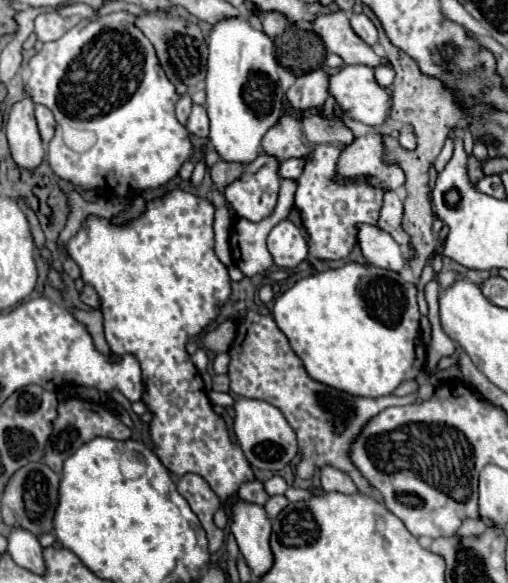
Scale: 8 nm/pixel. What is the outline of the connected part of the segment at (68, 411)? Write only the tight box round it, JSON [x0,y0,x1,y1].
[44,399,130,473]

